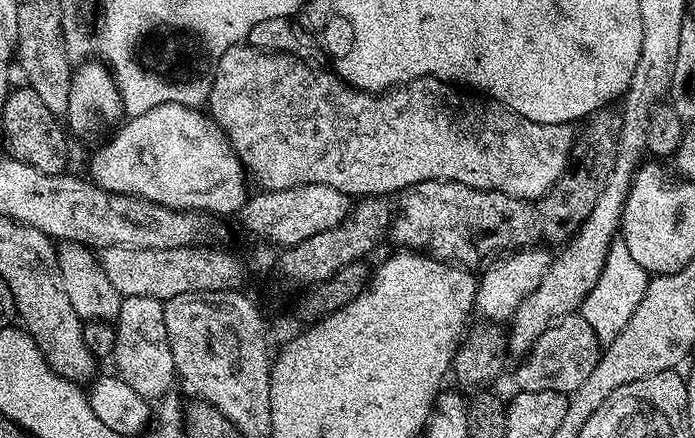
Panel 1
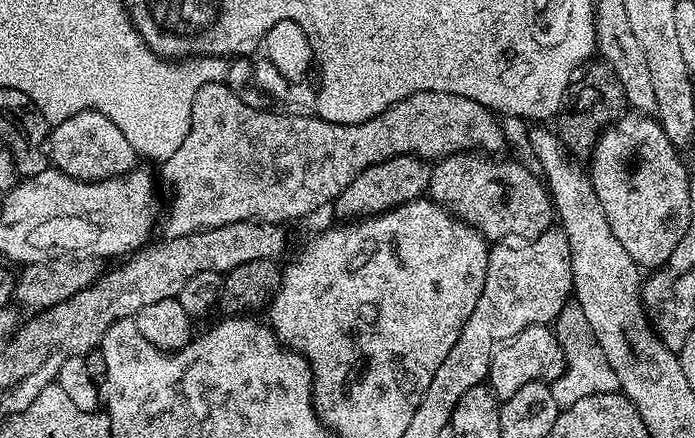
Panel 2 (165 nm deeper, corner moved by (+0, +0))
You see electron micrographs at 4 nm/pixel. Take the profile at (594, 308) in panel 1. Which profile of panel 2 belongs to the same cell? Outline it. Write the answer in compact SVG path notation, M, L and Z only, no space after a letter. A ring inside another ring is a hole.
M575 302L565 304L559 316L556 317L552 329L563 348L565 359L563 374L550 384L554 400L561 409L574 405L581 398L590 397L596 393L610 393L619 389L617 374L610 369L600 348L591 346L589 324L586 322L586 316L582 313L579 304Z

